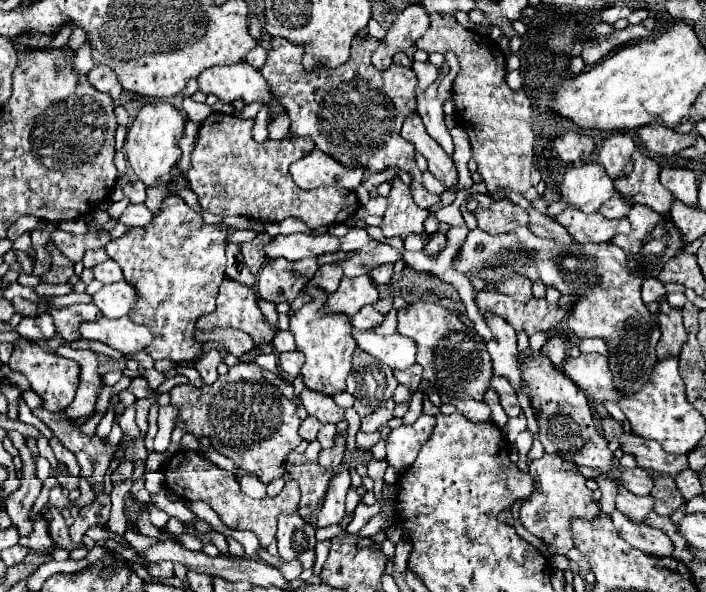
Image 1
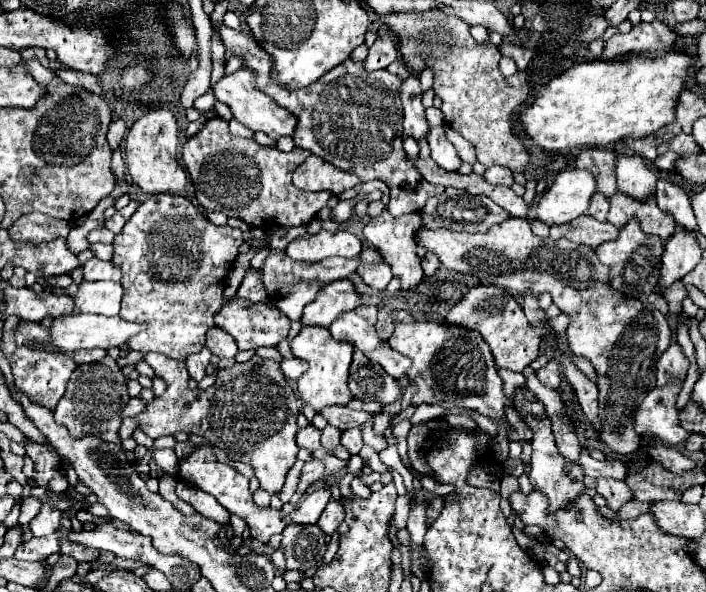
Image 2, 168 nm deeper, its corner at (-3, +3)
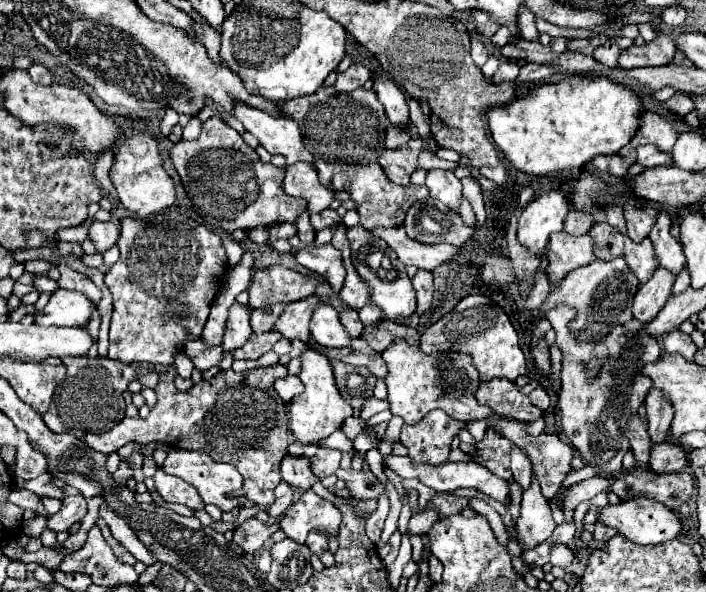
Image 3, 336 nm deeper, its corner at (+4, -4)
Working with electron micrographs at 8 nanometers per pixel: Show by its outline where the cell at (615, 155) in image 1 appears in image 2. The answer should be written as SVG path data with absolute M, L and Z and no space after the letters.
M625 153L617 155L615 175L617 175L617 189L635 199L647 199L655 191L657 175L639 155L625 155Z

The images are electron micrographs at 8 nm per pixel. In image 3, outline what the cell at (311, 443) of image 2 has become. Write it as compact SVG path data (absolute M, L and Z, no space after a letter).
M286 456L282 460L282 480L298 490L310 490L314 482L318 482L316 476L312 476L312 472L308 470L308 458L292 456Z

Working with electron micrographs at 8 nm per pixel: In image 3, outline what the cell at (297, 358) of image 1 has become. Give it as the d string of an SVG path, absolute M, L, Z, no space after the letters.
M286 376L286 378L282 378L282 380L276 380L274 388L276 388L276 392L280 394L280 398L282 398L286 404L290 404L296 396L300 396L300 394L304 392L304 384L300 382L298 376Z

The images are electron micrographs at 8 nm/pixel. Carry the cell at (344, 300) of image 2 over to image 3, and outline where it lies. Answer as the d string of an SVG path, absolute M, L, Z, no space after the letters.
M308 296L304 300L286 304L284 312L280 314L280 318L276 320L276 324L272 326L272 330L280 332L286 340L302 340L308 342L310 332L308 332L308 320L312 318L312 308L322 302L318 296Z

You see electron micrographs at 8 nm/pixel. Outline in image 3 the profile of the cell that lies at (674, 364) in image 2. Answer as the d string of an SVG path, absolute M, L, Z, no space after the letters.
M652 388L646 396L646 416L648 416L648 434L652 444L660 444L666 440L672 422L672 404Z

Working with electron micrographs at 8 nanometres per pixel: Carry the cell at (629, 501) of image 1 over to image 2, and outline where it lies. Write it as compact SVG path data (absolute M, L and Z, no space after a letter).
M599 479L595 489L597 489L597 493L601 493L601 495L607 499L607 503L609 503L609 507L611 507L611 509L619 509L619 507L623 507L627 501L631 501L631 499L633 499L631 489L627 487L627 483L625 483L625 481Z

